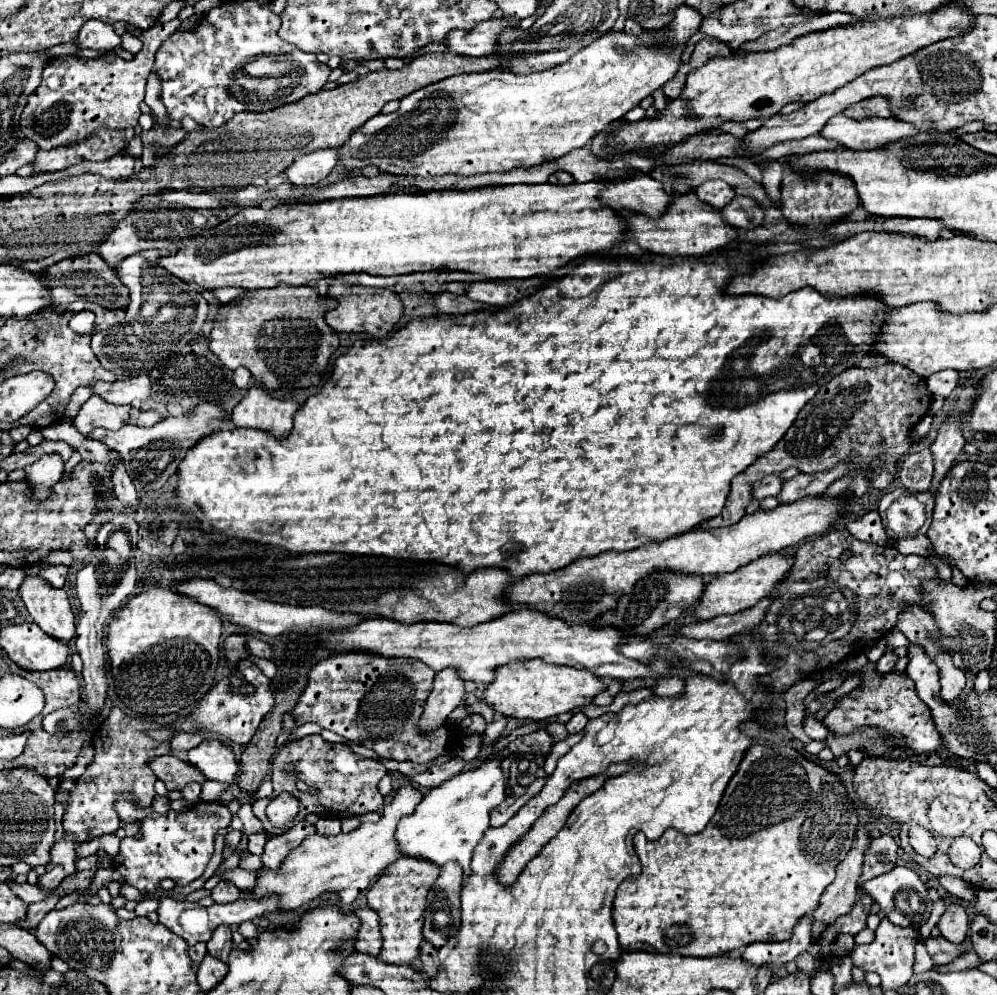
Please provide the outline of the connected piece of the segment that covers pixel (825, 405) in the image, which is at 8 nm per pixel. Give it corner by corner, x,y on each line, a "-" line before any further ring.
883,364
879,368
851,368
829,380
815,400
811,400
797,416
795,424
787,430
787,434
779,440
779,444
759,456
743,474
737,474
731,482
731,494
727,498
727,504
723,512
707,522
703,522
699,528
719,528
719,526
731,526
741,520
745,514
745,506
751,502
751,486
755,480
783,472
791,466
799,468
805,474
821,472
827,468
833,468
839,460
847,458
849,454
855,454
851,470
865,468
871,458
885,456
885,466
881,466
871,476
873,488
887,488
891,480
895,478
895,462
901,460
903,454
909,452
907,444
907,432
917,424
917,420
905,420
907,416
925,416
929,410
933,396
927,390
925,378
917,376
909,368
903,368
901,364

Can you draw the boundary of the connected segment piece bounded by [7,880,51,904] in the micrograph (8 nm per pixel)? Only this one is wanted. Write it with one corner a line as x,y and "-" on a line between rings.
7,880
7,884
9,884
9,888
25,902
25,904
31,904
31,902
43,902
45,898
49,898
51,896
51,892
47,892
47,890
43,890
43,888
37,888
37,886
31,886
31,884
17,884
17,882
13,882
13,880

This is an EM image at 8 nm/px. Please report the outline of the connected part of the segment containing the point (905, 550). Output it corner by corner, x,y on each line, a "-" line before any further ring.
917,534
917,536
911,536
911,538
895,540
893,546
895,546
901,554
921,554
921,556
933,554
933,548
931,548
929,538
923,536
923,534

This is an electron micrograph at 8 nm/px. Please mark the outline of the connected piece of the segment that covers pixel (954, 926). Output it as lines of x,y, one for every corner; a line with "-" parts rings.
951,902
943,916
939,918
939,924
937,928
941,930
941,936
945,936
949,942
963,942
967,938
967,932
969,932
969,916
965,912
965,908
957,902

